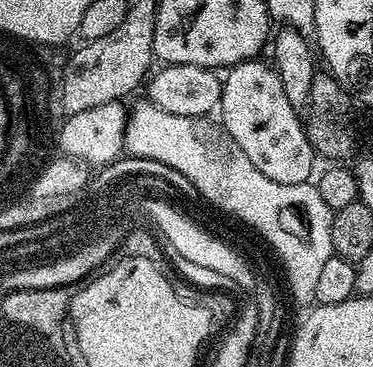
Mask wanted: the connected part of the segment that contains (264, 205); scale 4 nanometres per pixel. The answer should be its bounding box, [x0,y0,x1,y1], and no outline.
[123,98,333,306]

